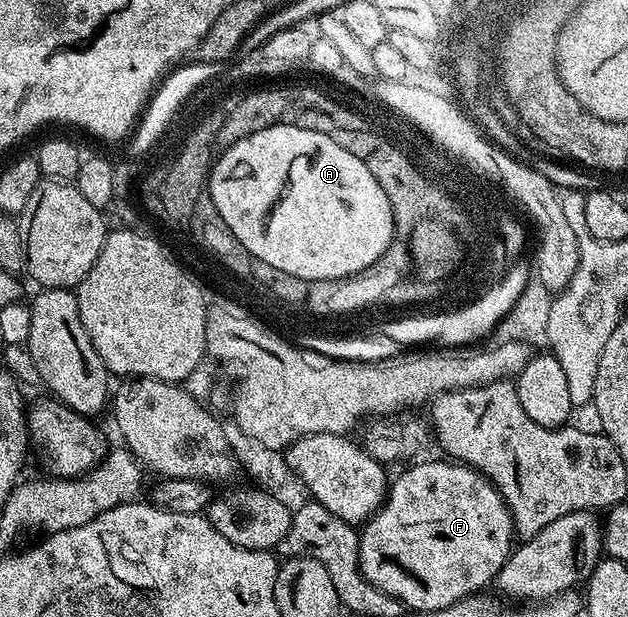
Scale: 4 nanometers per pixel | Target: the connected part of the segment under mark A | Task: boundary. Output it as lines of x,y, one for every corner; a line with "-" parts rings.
272,125
268,129
260,129
240,141
236,141
231,147
225,148
213,160
213,164
208,174
208,194
214,202
214,208
220,217
224,219
224,224
228,225
240,245
247,250
247,253
257,262
267,263
273,269
283,270
284,273
293,275
303,280
313,281
315,279
343,279
349,275
360,273
368,269
380,258
388,248
395,242
396,230
392,205
384,189
381,188
376,177
368,171
366,160
361,159
353,153
342,148
333,135
316,133
312,129
300,129
296,125

